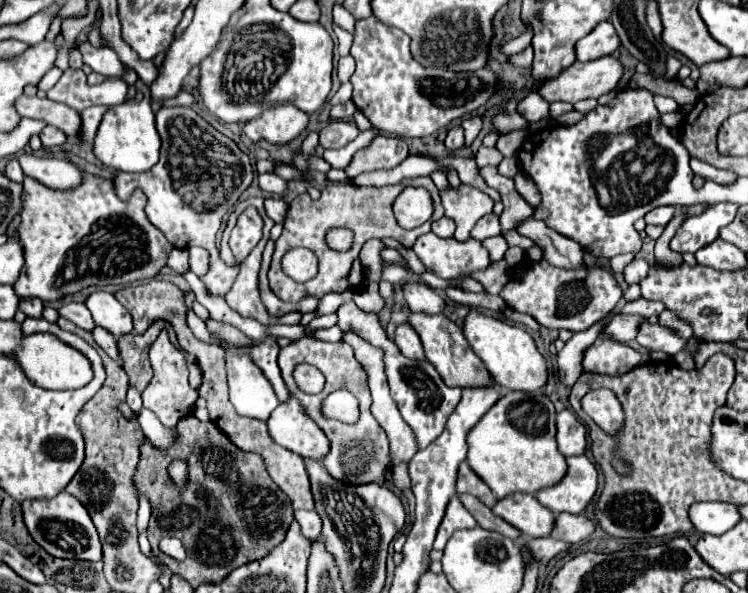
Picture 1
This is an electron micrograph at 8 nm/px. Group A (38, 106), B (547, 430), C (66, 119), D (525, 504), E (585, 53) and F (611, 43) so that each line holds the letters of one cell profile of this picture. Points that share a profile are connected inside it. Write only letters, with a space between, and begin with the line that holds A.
A C
B
D
E F

